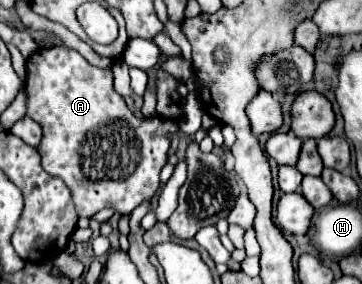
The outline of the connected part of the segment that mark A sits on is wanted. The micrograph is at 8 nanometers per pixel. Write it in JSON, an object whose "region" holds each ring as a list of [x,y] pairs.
{"region":[[[53,46],[35,52],[27,60],[27,116],[43,128],[43,138],[37,146],[43,168],[61,178],[71,190],[71,200],[79,218],[91,218],[103,208],[113,208],[117,214],[131,214],[143,200],[153,198],[159,188],[159,172],[167,162],[169,134],[175,134],[179,126],[165,118],[137,120],[127,108],[123,96],[113,88],[111,68],[99,70],[91,66],[79,52],[67,46]]]}

